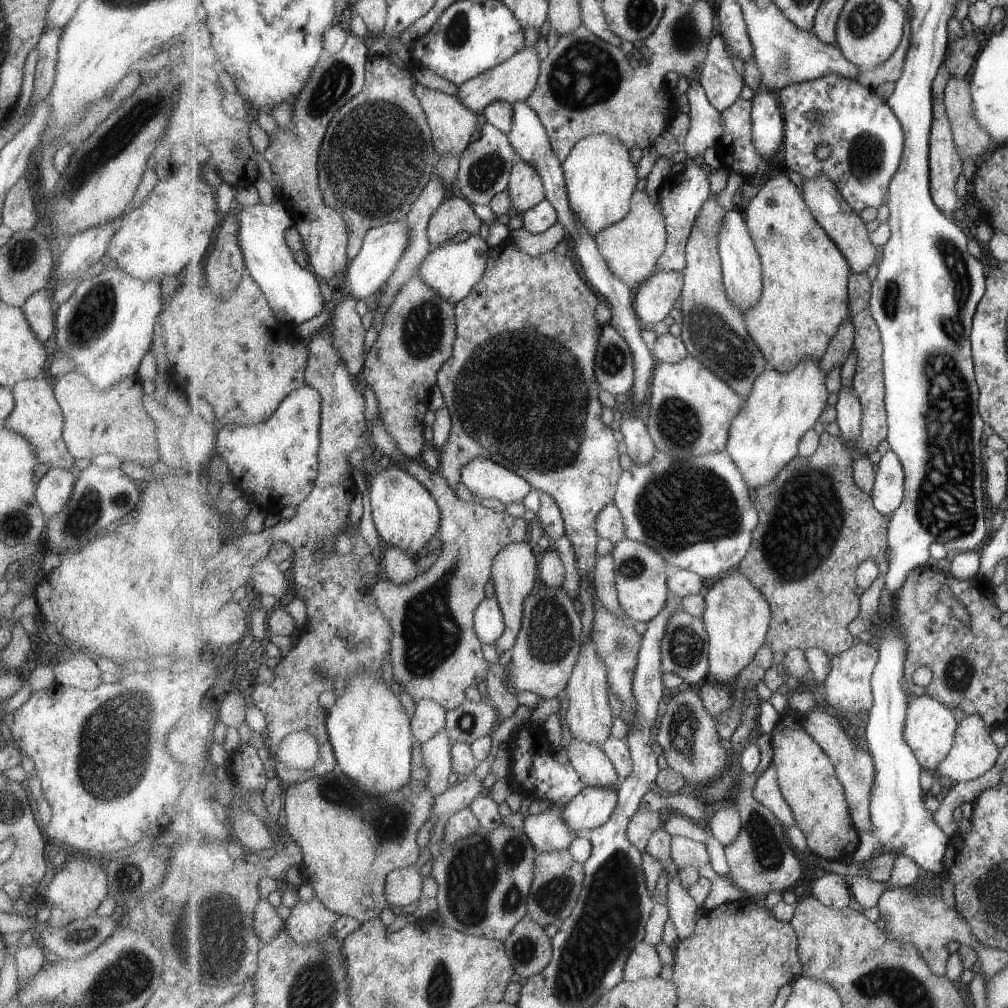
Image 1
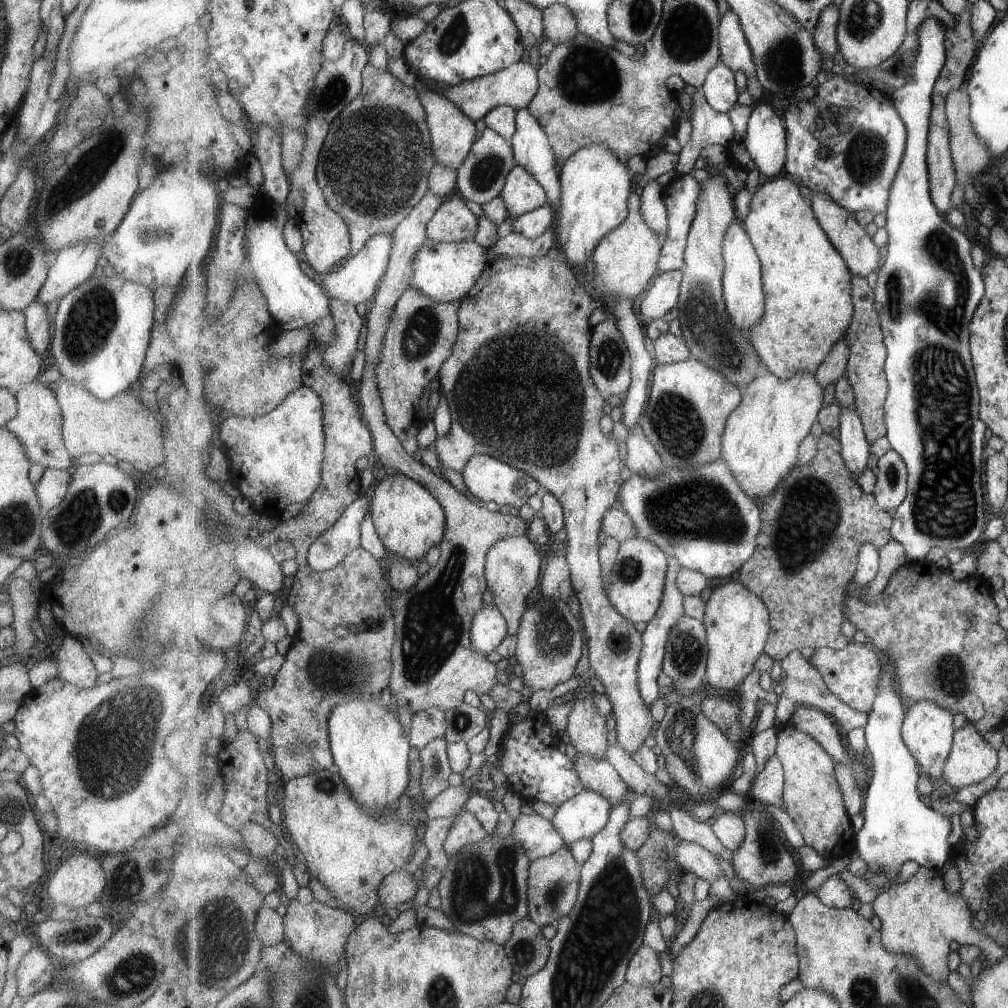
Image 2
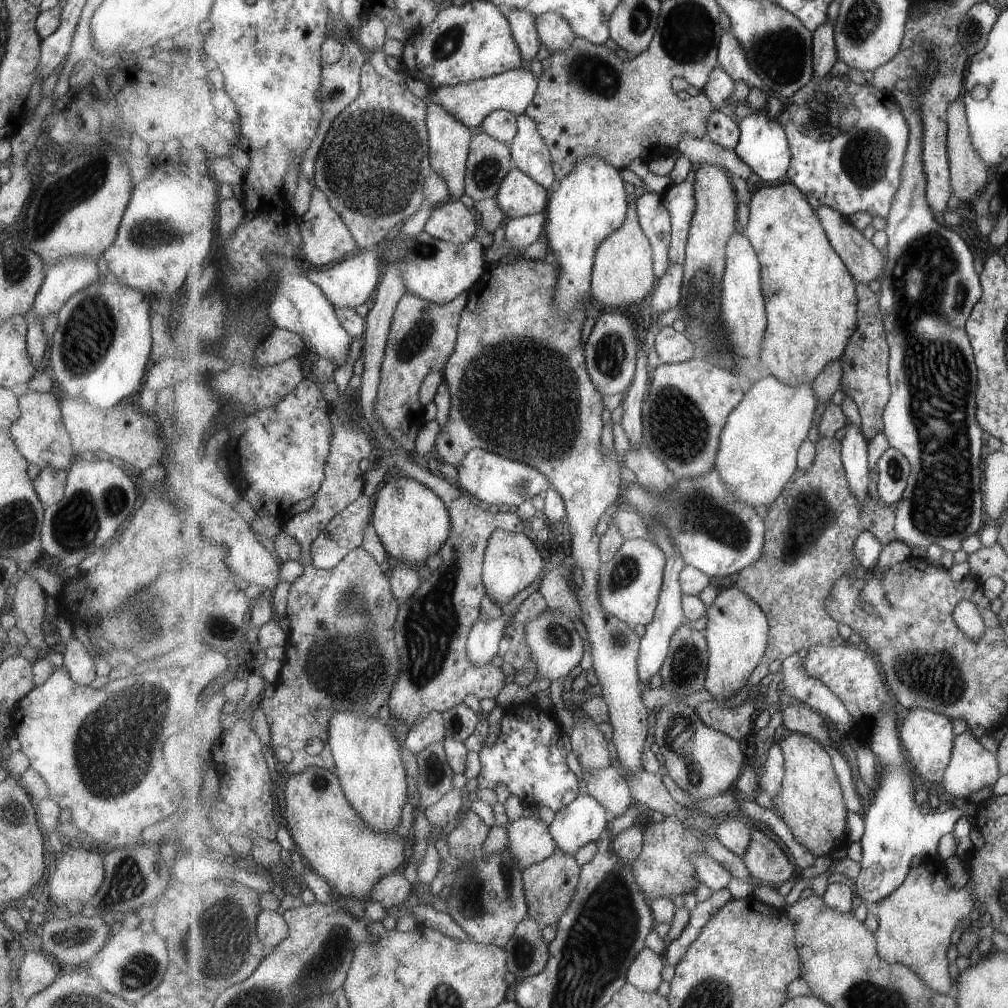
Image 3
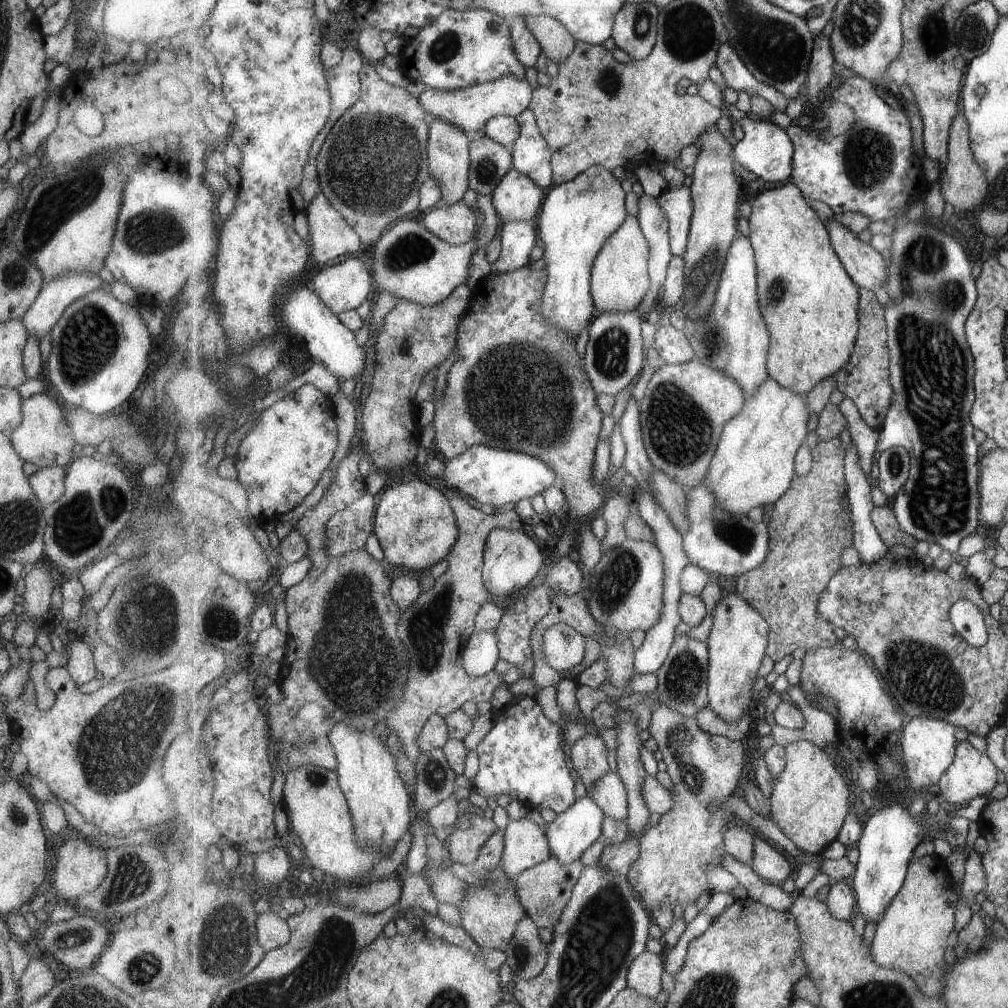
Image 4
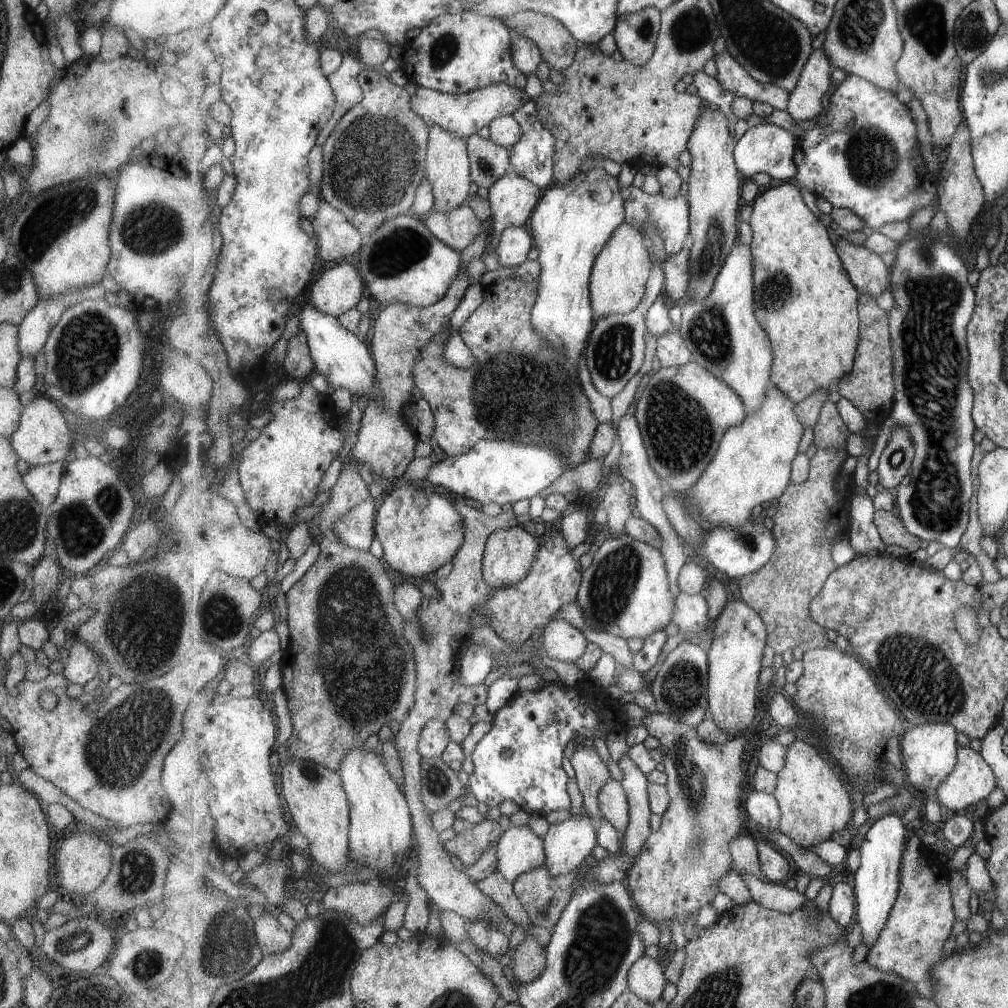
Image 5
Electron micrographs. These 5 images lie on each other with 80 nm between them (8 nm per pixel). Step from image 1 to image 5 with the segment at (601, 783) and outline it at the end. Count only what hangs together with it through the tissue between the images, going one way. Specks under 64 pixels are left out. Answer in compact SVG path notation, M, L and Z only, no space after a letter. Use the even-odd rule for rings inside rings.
M609 779L601 789L599 800L610 829L622 837L627 832L631 814L628 794L623 783Z

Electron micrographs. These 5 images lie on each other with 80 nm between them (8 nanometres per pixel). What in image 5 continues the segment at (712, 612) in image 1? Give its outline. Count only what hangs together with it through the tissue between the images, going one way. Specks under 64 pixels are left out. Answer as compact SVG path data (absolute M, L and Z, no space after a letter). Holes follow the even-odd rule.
M745 601L727 602L716 620L715 638L709 650L710 681L708 701L711 718L732 737L743 735L744 730L751 729L757 718L757 690L759 690L759 674L764 668L764 652L768 646L768 628L761 615Z

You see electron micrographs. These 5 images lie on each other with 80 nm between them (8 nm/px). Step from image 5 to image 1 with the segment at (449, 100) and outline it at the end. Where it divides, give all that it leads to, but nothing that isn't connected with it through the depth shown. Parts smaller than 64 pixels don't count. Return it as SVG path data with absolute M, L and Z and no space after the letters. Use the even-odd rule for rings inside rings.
M533 45L529 48L524 47L522 51L514 54L509 60L457 87L457 96L477 114L483 113L489 103L498 100L510 102L512 105L516 102L525 102L537 88L541 61L539 52L535 50Z

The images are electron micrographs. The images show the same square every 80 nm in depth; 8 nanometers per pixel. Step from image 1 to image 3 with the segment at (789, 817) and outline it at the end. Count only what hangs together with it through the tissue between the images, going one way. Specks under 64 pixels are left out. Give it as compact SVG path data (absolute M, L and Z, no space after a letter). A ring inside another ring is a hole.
M779 743L773 744L768 750L765 766L765 772L761 774L758 789L773 800L781 794L786 774L785 756Z

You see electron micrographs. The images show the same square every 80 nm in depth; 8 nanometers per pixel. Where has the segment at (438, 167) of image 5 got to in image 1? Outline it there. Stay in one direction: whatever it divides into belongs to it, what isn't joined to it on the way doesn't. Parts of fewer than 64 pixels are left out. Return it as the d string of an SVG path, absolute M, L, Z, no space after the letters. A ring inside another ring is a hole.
M419 84L415 86L415 91L425 114L427 114L427 122L432 126L432 137L439 154L443 157L447 155L460 157L476 139L475 133L479 126L478 114L465 105L457 94L447 95Z

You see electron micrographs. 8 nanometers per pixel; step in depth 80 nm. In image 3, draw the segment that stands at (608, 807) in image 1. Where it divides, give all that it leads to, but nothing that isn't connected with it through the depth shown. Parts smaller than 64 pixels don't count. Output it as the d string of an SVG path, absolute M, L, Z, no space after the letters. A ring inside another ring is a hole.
M579 796L556 813L551 834L558 848L577 854L585 844L599 840L608 829L611 815L595 796Z

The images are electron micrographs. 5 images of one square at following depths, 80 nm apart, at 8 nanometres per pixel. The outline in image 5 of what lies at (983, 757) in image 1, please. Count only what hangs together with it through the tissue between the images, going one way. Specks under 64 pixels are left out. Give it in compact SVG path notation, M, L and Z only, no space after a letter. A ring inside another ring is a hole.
M960 747L955 770L937 789L939 804L960 813L969 806L977 806L984 801L995 786L992 766L979 752L968 747Z

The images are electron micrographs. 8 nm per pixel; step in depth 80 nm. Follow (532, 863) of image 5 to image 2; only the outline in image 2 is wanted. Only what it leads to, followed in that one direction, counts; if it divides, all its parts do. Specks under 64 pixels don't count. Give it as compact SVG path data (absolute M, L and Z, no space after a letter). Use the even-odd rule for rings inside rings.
M536 813L517 819L515 838L523 840L523 846L532 862L556 854L557 850L566 845L565 838L555 828L553 821Z

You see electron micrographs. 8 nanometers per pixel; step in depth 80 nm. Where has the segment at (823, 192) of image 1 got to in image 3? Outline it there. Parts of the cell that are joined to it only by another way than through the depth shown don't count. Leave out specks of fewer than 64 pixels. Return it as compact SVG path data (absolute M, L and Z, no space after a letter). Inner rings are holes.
M821 204L817 214L833 248L844 259L856 281L879 280L885 269L885 258L881 250L863 236L852 219L827 204Z

